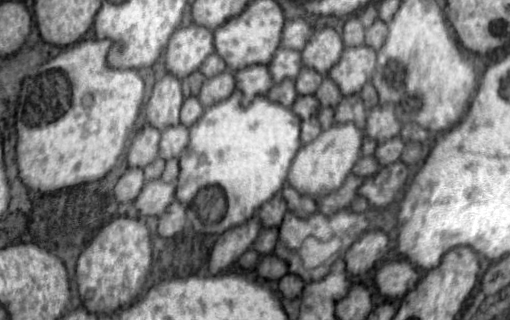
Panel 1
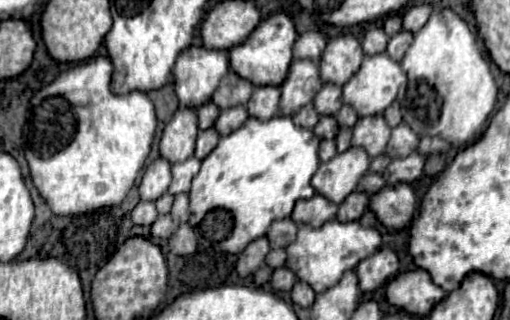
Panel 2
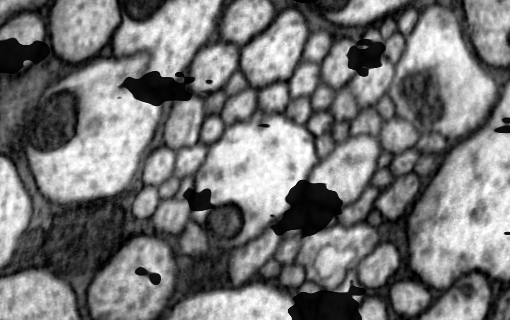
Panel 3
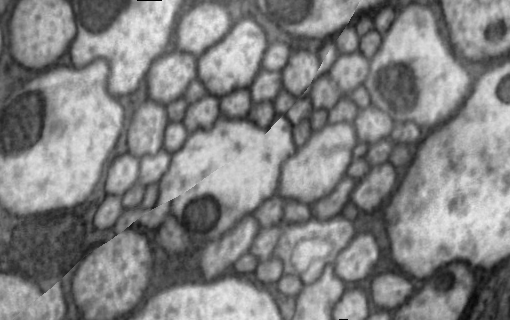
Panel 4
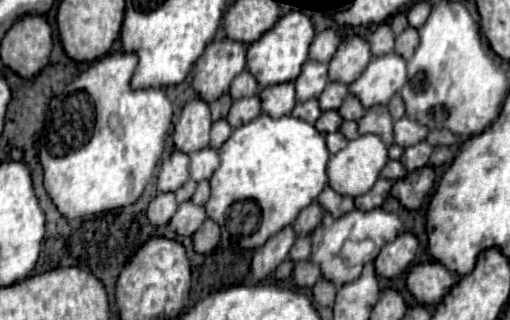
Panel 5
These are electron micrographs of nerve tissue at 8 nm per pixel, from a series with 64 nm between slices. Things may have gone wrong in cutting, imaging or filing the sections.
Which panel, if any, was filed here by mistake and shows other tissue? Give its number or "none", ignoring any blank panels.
none

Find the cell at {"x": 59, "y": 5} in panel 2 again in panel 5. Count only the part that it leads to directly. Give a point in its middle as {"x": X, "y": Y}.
{"x": 91, "y": 12}

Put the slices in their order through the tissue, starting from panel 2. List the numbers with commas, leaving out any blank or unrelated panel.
2, 5, 1, 3, 4

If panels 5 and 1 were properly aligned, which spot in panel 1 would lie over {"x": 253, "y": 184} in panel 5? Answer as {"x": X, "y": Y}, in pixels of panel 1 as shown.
{"x": 220, "y": 171}

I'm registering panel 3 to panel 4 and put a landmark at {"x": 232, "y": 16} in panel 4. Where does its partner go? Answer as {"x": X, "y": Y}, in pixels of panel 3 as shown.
{"x": 277, "y": 5}

